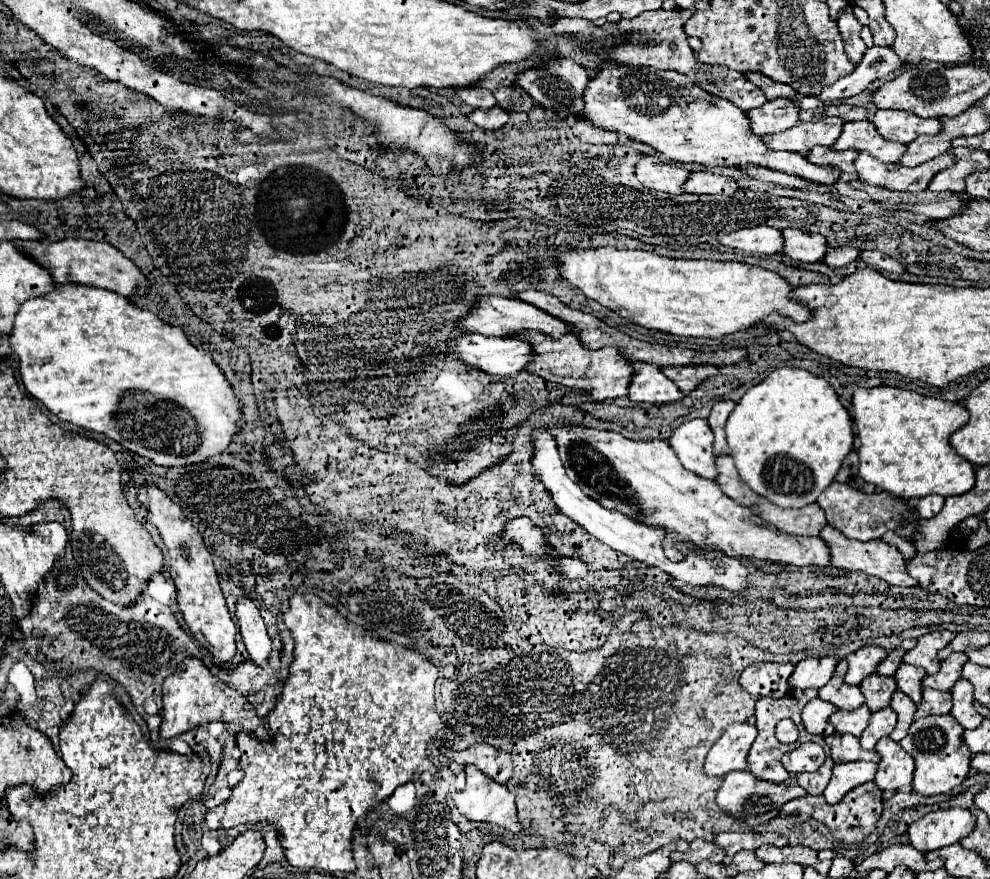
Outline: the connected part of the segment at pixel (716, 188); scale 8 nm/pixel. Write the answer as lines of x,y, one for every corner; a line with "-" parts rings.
690,172
682,188
686,194
734,194
738,184
732,178
724,178
712,172

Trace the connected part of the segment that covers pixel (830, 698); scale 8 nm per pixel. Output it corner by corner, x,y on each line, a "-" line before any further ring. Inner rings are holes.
842,658
838,662
830,682
824,688
820,688
820,698
826,702
832,702
840,710
854,710
860,704
864,704
864,696
860,692
860,686
844,684
846,670
848,670
848,662

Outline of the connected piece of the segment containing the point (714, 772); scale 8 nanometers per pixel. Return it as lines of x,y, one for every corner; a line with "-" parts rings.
750,722
730,724
716,740
706,756
704,770
708,776
724,776
732,770
744,770
748,766
748,748
756,740
756,726

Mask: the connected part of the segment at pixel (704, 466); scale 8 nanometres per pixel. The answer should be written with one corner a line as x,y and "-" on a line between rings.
696,418
684,422
678,430
674,430
668,442
688,472
706,480
716,480
714,434
706,420

